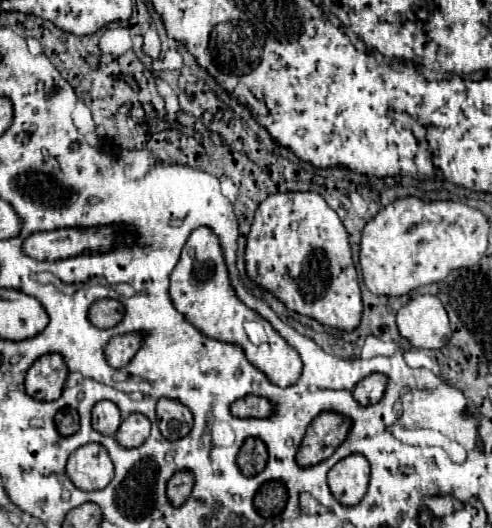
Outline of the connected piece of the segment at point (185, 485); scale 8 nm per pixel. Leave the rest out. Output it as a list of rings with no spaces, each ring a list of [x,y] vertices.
[[[177,472],[169,482],[167,482],[167,498],[173,506],[181,506],[193,488],[193,476],[189,472]]]

